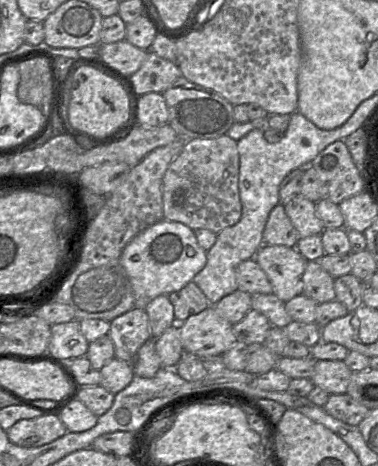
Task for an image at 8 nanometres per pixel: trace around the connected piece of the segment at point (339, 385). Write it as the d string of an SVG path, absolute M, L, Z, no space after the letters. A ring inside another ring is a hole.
M318 360L310 379L330 395L346 394L353 373L342 360Z

